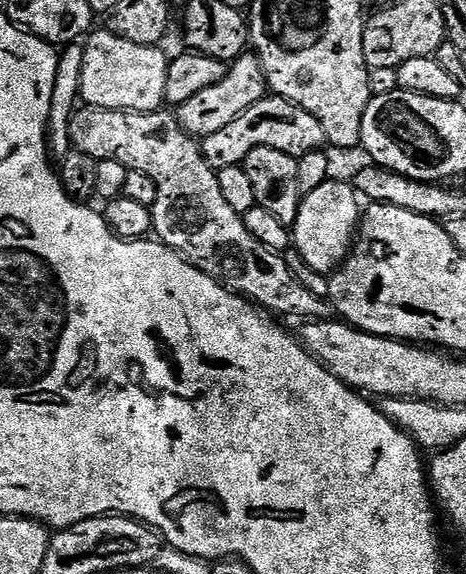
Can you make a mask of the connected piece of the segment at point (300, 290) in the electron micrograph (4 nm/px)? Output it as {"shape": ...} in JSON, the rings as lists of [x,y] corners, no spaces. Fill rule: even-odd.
{"shape":[[[85,105],[74,112],[69,124],[73,149],[93,156],[98,162],[123,163],[128,169],[151,175],[157,188],[157,204],[153,214],[153,233],[156,240],[181,254],[189,264],[211,275],[211,279],[215,279],[232,293],[240,293],[273,315],[282,313],[285,317],[305,317],[301,319],[328,318],[331,313],[330,302],[319,295],[311,295],[311,291],[307,291],[307,287],[303,287],[303,283],[299,283],[299,279],[293,276],[284,256],[263,247],[259,239],[255,239],[255,235],[247,231],[244,216],[236,213],[227,204],[227,199],[223,199],[223,191],[219,191],[219,179],[215,170],[205,161],[198,138],[192,137],[181,128],[176,112],[165,112],[132,113],[122,109],[97,109],[94,105]]]}

